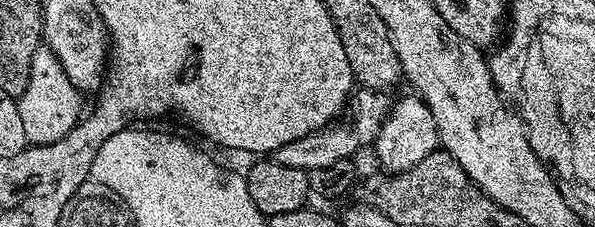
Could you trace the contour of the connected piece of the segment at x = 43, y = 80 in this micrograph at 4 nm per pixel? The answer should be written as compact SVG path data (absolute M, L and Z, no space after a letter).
M51 51L36 52L30 67L29 83L18 97L28 145L46 145L66 136L81 120L80 97L81 94L69 83L60 60Z

